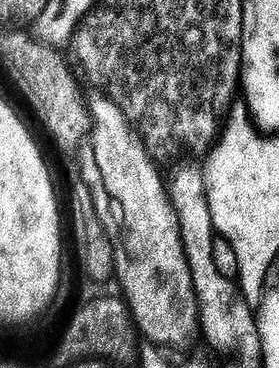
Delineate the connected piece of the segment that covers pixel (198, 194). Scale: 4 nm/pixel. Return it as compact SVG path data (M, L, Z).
M179 163L173 171L175 173L172 181L170 179L170 198L179 217L180 232L195 285L195 295L197 301L204 301L203 307L199 309L200 319L206 319L202 327L208 327L210 333L207 344L218 349L228 346L232 349L237 348L243 337L248 336L249 332L257 331L257 320L243 290L233 278L231 280L226 277L215 262L217 236L212 209L209 207L205 168L194 163Z

